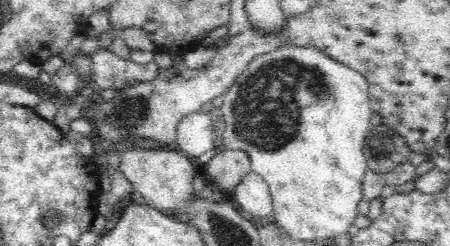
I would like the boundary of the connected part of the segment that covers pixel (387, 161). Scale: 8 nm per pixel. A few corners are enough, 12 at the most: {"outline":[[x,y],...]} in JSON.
{"outline":[[388,125],[371,127],[368,169],[385,174],[408,162],[411,149]]}

